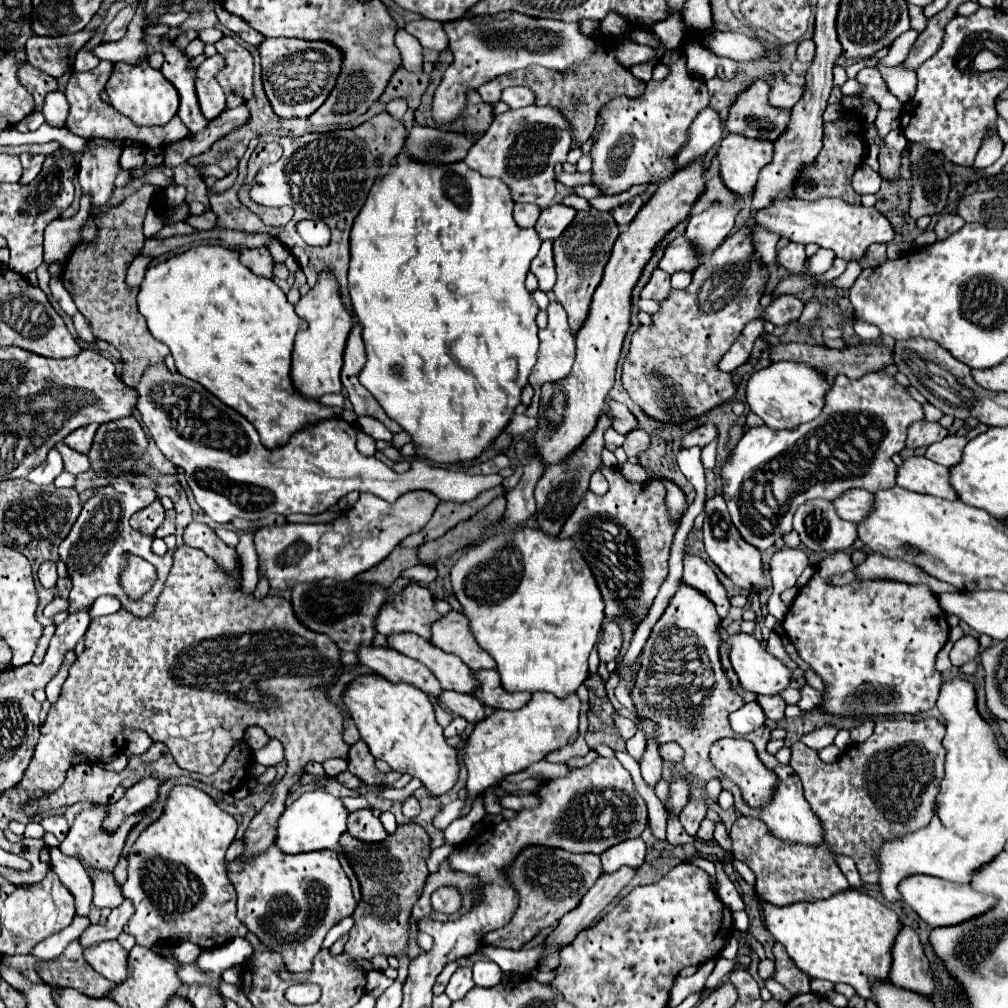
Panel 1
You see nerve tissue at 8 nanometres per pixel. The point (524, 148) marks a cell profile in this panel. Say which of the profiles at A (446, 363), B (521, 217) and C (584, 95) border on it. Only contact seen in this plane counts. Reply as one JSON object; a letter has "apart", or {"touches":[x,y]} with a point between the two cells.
{"A":{"touches":[491,177]},"B":{"touches":[530,203]},"C":{"touches":[563,116]}}

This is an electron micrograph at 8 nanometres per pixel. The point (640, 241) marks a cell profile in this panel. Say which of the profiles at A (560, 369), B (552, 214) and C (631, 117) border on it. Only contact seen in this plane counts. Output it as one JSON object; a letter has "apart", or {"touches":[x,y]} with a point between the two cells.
{"A":{"touches":[563,377]},"B":"apart","C":{"touches":[668,177]}}

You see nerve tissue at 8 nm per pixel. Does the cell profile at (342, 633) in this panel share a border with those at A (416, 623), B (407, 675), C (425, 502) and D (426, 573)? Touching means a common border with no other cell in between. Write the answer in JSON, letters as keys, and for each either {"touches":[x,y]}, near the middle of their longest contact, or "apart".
{"A":{"touches":[389,603]},"B":{"touches":[364,646]},"C":{"touches":[321,579]},"D":{"touches":[408,577]}}

